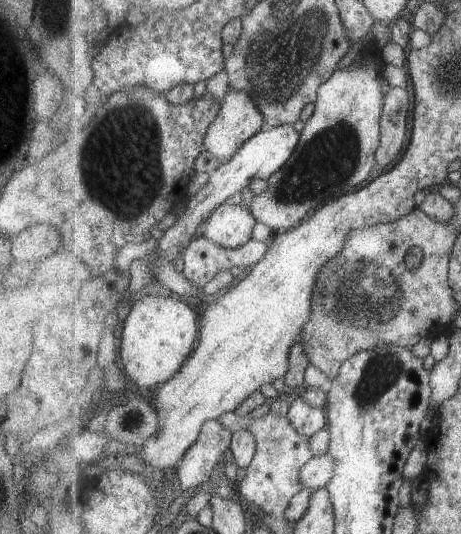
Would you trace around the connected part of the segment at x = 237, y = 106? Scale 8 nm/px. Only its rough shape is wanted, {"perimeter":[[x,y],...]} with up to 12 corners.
{"perimeter":[[229,89],[205,138],[228,162],[265,126],[247,92]]}

